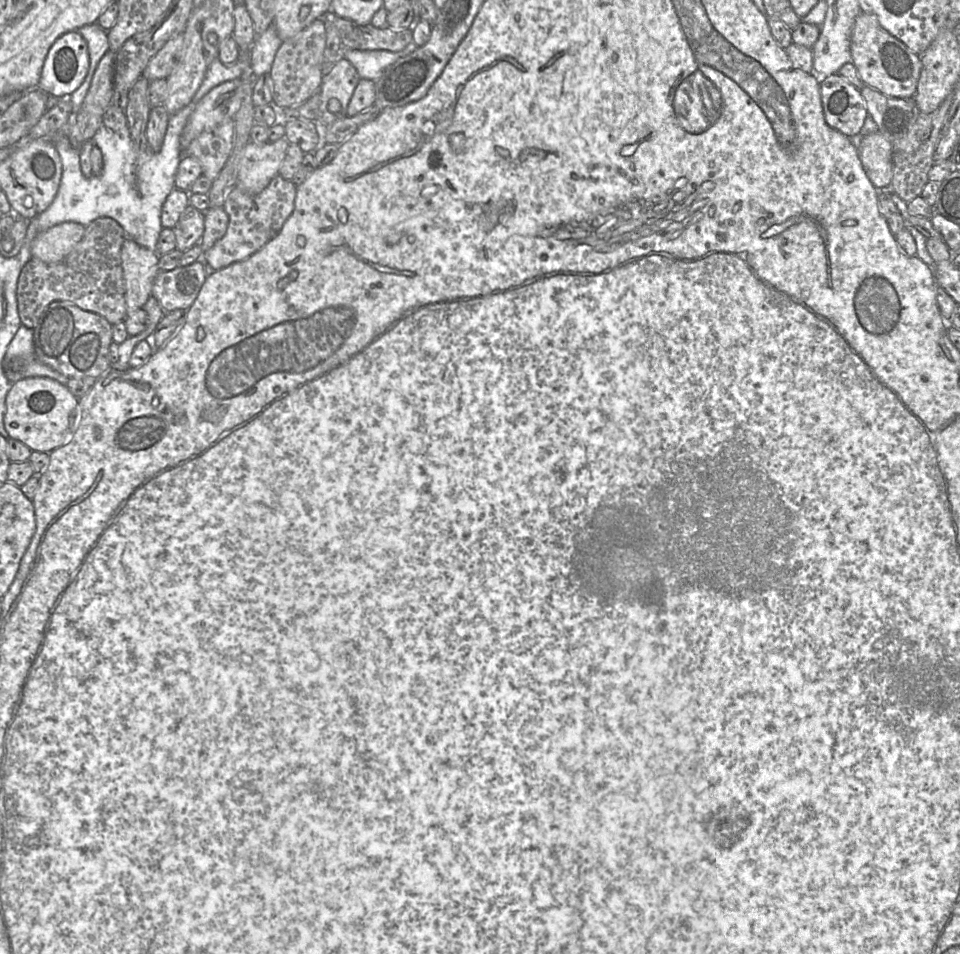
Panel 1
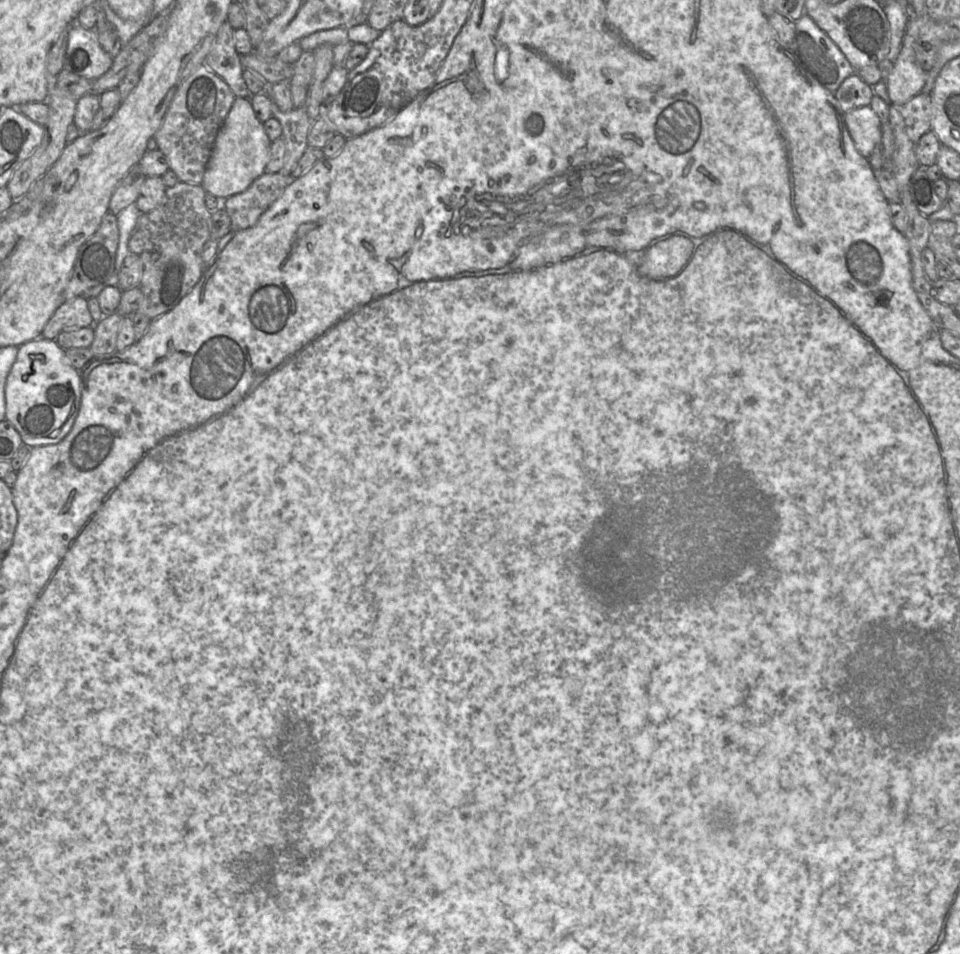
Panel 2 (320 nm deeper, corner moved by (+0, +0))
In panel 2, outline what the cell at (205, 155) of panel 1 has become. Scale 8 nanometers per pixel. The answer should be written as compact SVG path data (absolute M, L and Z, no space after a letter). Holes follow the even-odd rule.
M206 65L199 66L177 87L153 138L180 182L201 184L217 132L234 100L228 84Z

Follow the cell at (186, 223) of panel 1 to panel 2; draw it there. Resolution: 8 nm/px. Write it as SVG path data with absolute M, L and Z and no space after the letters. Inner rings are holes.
M178 182L165 189L165 195L156 208L148 213L142 213L136 223L136 231L142 234L144 249L139 255L142 265L142 277L139 288L142 300L137 312L140 312L151 320L165 314L195 286L203 272L201 259L202 248L209 236L209 220L211 212L205 206L206 192L201 184L189 184Z

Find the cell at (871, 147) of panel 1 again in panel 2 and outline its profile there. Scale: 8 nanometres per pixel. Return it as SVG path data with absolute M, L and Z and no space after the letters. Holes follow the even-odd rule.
M863 106L844 113L844 122L856 150L869 157L881 145L881 121L870 106Z

